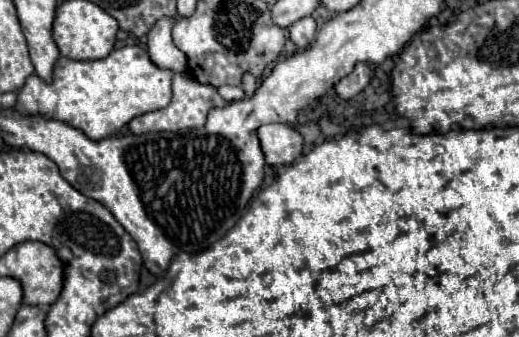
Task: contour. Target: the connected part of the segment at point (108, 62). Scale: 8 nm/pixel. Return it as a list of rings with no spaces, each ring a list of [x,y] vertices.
[[[138,44],[116,48],[102,60],[70,60],[60,56],[52,84],[32,74],[18,92],[16,110],[68,122],[78,126],[88,138],[106,138],[140,114],[166,108],[172,98],[172,76],[172,70],[156,66]]]

